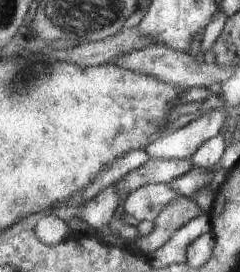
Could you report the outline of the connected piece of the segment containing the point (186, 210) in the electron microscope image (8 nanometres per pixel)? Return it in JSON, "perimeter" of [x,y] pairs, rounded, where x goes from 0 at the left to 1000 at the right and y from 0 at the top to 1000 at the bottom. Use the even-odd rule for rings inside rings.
{"perimeter":[[[754,724],[746,735],[717,743],[646,813],[646,846],[608,871],[575,879],[571,901],[600,938],[633,923],[658,923],[667,908],[683,908],[742,842],[758,842],[775,820],[792,820],[800,805],[833,798],[833,787],[883,794],[883,772],[867,783],[833,776],[833,761],[817,754],[800,728]]]}

